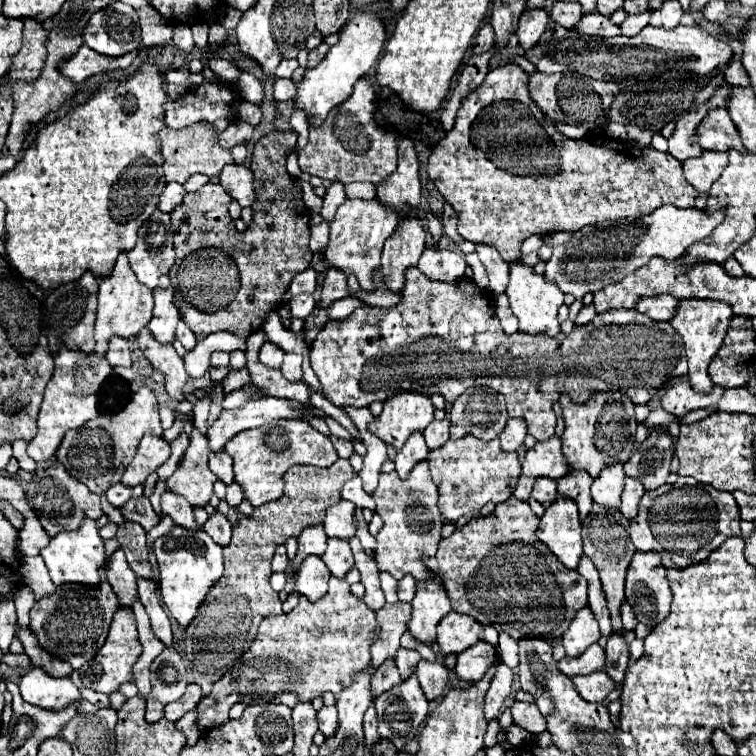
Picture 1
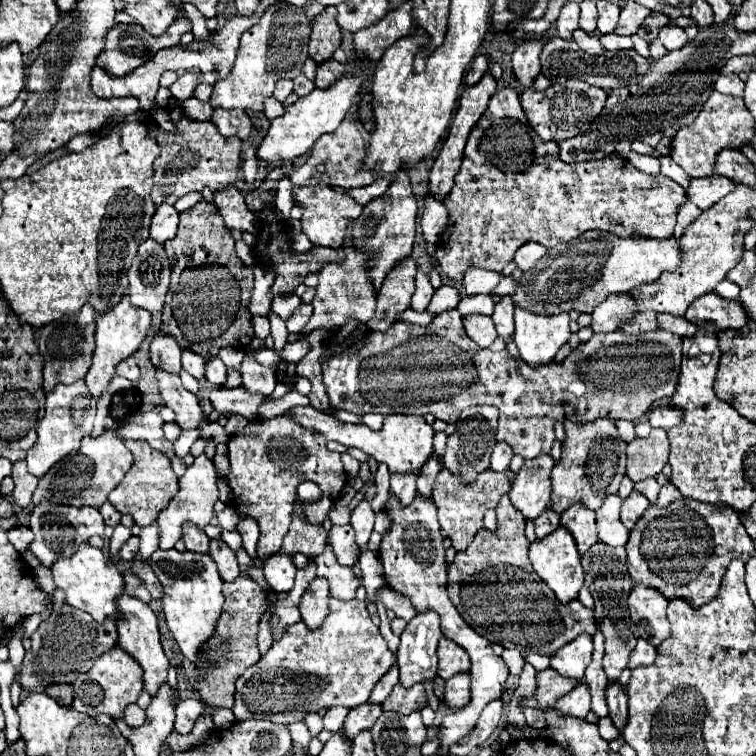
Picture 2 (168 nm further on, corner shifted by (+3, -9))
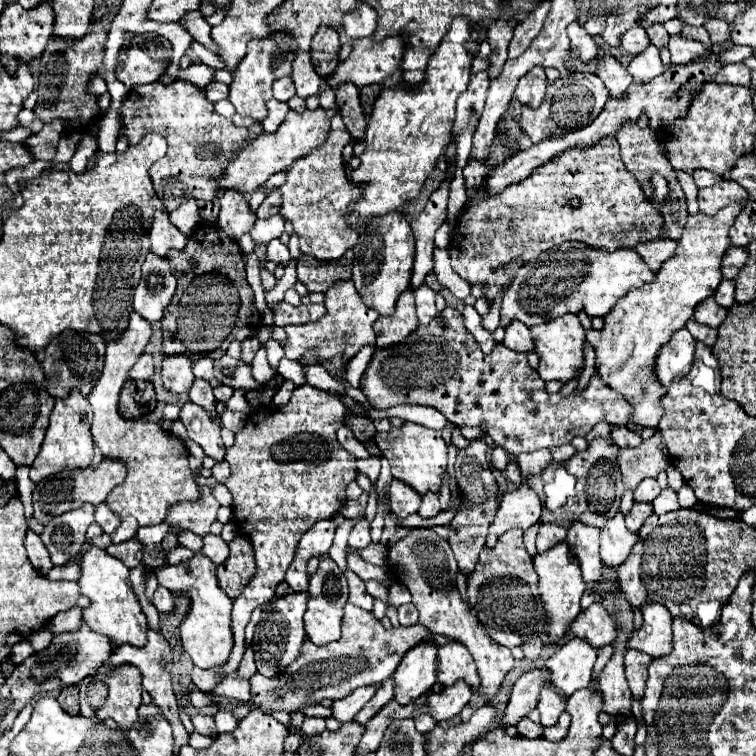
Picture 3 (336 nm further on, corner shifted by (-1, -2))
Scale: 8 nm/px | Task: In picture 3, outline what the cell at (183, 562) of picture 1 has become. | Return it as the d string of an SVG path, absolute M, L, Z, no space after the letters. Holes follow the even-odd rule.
M198 552L192 560L186 560L178 566L166 564L160 568L154 568L154 574L156 574L160 586L174 590L174 592L182 592L192 598L190 612L184 618L184 622L180 624L182 644L184 644L184 650L190 654L192 662L204 670L224 666L224 662L228 662L230 650L234 646L232 628L230 628L232 600L224 594L224 590L216 582L216 566L206 556L202 556L202 552Z

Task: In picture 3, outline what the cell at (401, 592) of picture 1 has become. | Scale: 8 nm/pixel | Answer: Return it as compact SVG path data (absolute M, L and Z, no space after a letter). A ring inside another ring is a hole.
M404 604L398 608L398 622L400 626L412 626L418 622L418 610L414 604Z

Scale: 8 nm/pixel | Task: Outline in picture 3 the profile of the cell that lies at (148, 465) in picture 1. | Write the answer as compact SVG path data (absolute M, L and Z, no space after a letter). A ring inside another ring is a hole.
M136 312L130 316L128 328L120 340L106 344L106 364L96 382L94 390L88 396L88 402L94 410L92 420L92 440L98 444L104 458L116 458L126 464L126 480L116 486L106 504L120 518L134 516L140 526L154 526L166 520L168 508L176 506L184 500L200 500L200 488L194 482L194 476L188 468L188 450L180 438L164 432L158 424L146 426L140 420L126 420L118 414L118 396L128 380L130 368L136 364L140 354L150 340L150 322L138 316Z

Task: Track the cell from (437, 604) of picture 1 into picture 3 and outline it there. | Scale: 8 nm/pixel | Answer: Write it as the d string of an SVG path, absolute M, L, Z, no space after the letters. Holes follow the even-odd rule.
M418 644L400 662L394 672L394 700L410 704L432 690L436 682L436 646Z

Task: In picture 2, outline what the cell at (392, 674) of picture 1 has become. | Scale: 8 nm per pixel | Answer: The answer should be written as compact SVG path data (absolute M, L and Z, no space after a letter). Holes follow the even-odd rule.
M362 703L360 707L352 707L342 729L352 739L356 737L356 733L370 729L374 721L380 717L380 713L382 713L382 705L374 705L374 703Z

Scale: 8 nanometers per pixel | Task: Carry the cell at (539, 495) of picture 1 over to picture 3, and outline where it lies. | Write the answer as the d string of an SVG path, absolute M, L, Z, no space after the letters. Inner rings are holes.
M540 524L540 532L538 532L538 540L536 540L538 552L542 554L542 552L550 550L554 544L564 542L564 536L566 536L566 530L562 526L556 526L556 524Z

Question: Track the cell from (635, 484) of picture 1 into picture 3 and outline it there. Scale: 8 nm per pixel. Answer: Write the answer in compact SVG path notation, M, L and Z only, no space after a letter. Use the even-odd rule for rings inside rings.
M634 502L632 506L632 512L626 516L626 526L630 532L638 534L638 530L642 528L642 524L646 522L646 518L652 514L652 504L640 504L640 502Z

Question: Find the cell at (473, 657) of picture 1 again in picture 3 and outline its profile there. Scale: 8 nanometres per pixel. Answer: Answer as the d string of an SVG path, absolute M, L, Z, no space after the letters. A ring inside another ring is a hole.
M456 682L454 686L448 686L442 690L442 694L430 692L428 700L426 700L426 712L436 720L436 722L444 722L454 718L456 714L462 712L462 708L470 702L472 690L468 684L464 682Z

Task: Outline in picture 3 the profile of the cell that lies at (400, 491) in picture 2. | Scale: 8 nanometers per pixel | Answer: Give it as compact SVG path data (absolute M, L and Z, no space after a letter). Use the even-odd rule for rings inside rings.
M392 480L392 484L390 484L390 508L392 508L394 516L404 520L406 516L418 512L420 496L412 488L408 488L408 484L404 484L400 480Z

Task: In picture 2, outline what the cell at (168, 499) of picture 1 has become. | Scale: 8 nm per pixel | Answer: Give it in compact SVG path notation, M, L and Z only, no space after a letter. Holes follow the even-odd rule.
M184 523L184 531L182 531L182 541L186 543L188 551L196 551L196 553L208 553L208 535L196 527L194 523Z

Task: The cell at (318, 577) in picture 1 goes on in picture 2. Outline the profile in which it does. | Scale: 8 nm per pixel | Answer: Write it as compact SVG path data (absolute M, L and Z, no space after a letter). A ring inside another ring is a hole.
M324 577L312 579L310 587L304 591L300 599L300 613L308 629L320 627L324 617L328 615L328 595L330 595L328 581Z

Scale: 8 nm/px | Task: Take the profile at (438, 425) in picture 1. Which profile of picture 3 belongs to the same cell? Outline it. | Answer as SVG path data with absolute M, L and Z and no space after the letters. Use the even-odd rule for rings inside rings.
M428 492L426 496L422 496L422 506L420 506L418 514L420 514L422 518L432 518L432 516L436 516L438 512L440 512L438 496L436 496L436 494L432 494L432 492Z

